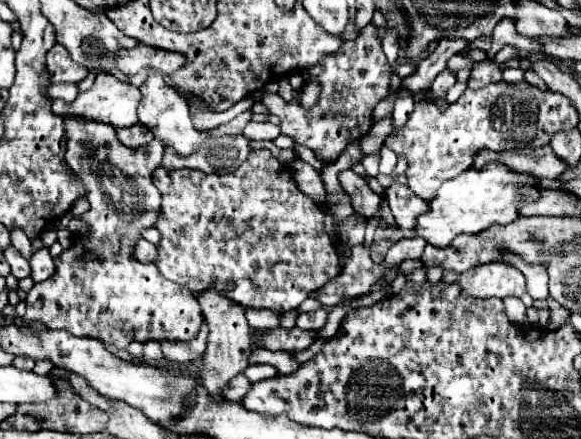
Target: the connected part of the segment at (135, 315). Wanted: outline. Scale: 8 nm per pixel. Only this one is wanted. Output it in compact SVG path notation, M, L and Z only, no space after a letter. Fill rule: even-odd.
M67 119L65 133L69 137L65 159L89 189L87 199L91 203L91 209L83 213L83 221L89 225L91 233L87 237L77 237L73 247L55 259L57 271L53 277L33 285L33 289L27 293L27 311L21 319L25 323L45 323L49 329L65 329L77 337L97 337L99 341L115 345L119 349L125 349L131 341L189 341L197 337L203 323L203 313L199 309L197 297L189 293L185 285L177 285L165 279L153 263L143 265L133 257L133 247L141 237L141 231L153 227L159 217L161 193L153 185L151 175L161 165L163 153L169 145L161 145L161 141L153 139L143 147L131 149L117 139L111 125L101 125L97 121L85 119Z

